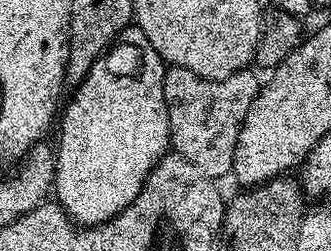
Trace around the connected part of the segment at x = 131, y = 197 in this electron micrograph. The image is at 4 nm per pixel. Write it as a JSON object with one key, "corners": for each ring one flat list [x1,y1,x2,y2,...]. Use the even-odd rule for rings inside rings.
{"corners":[[127,27,92,63,92,71,76,86,78,94,65,102,60,113,62,130,56,144,53,192,62,210,79,226,102,225,124,211,138,198,148,175,171,148,164,103,167,68,144,31]]}

